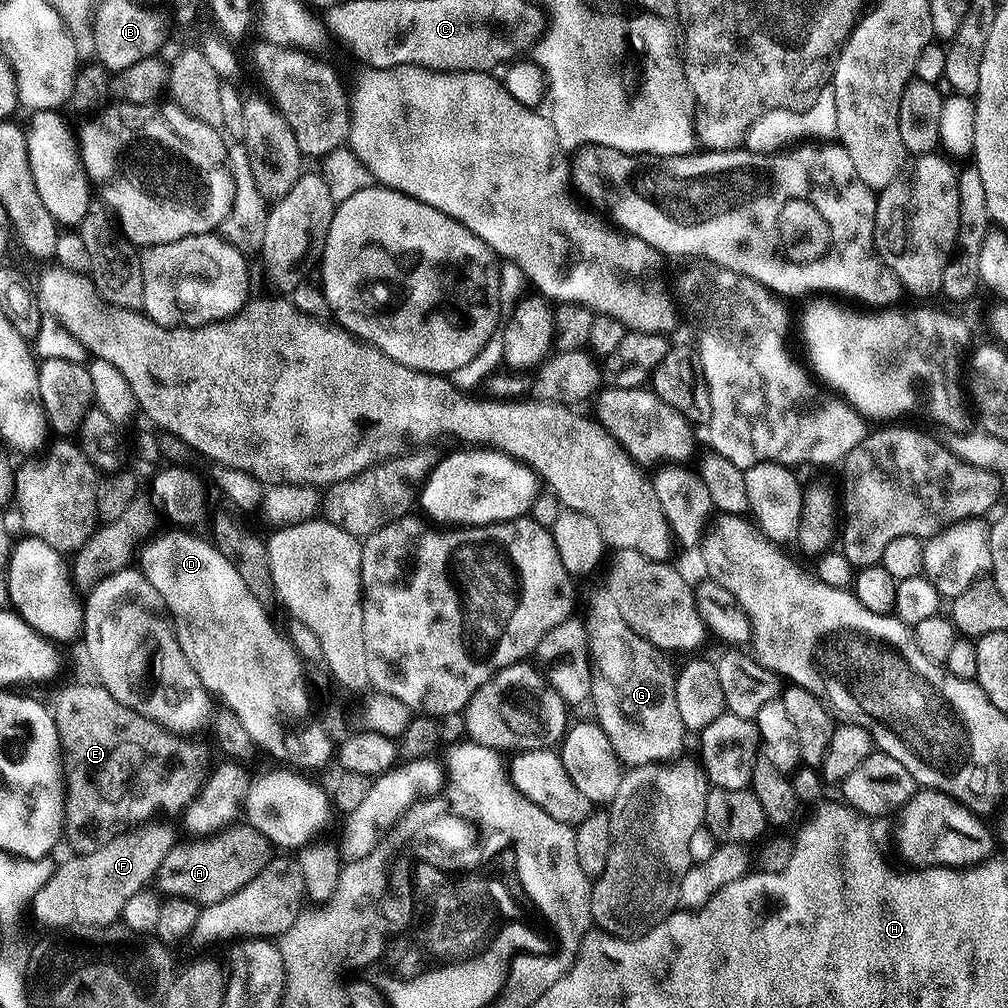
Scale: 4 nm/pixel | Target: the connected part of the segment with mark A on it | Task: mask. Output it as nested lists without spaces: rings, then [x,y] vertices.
[[[236,822],[212,836],[189,839],[189,844],[175,843],[166,858],[162,858],[162,866],[158,866],[155,891],[165,897],[199,906],[230,898],[230,894],[242,890],[242,886],[246,886],[246,882],[250,882],[254,875],[252,840],[254,841],[252,827],[246,822]]]

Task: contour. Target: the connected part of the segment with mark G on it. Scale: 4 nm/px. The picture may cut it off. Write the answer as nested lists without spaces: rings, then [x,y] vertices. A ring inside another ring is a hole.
[[[627,630],[620,632],[596,632],[588,634],[588,657],[592,663],[592,695],[590,705],[596,711],[595,723],[610,738],[614,754],[618,754],[621,765],[628,768],[644,767],[647,764],[665,764],[675,761],[684,748],[686,730],[678,715],[678,701],[674,698],[676,672],[674,664],[660,648],[656,648],[646,638]]]

